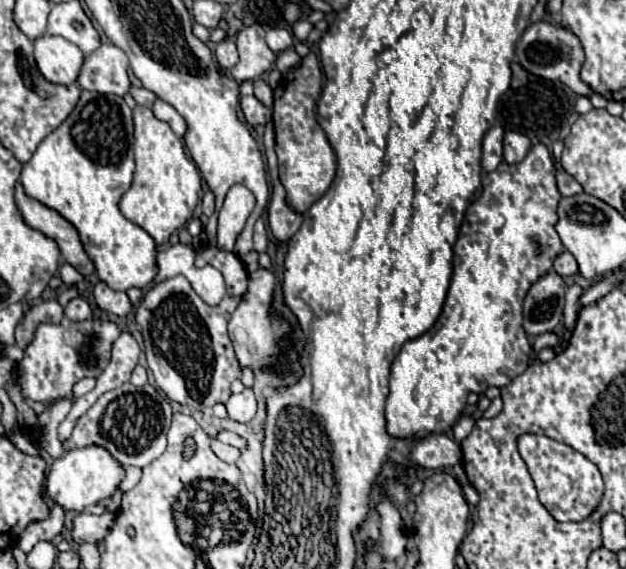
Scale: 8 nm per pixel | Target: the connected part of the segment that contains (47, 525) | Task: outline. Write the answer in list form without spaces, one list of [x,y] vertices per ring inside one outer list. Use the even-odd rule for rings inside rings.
[[[52,505],[52,511],[46,519],[42,521],[36,521],[36,523],[30,523],[22,533],[20,533],[20,539],[16,543],[18,549],[22,549],[24,553],[30,553],[32,547],[38,543],[38,541],[52,541],[64,527],[64,519],[66,519],[66,511],[62,507],[56,507]]]

